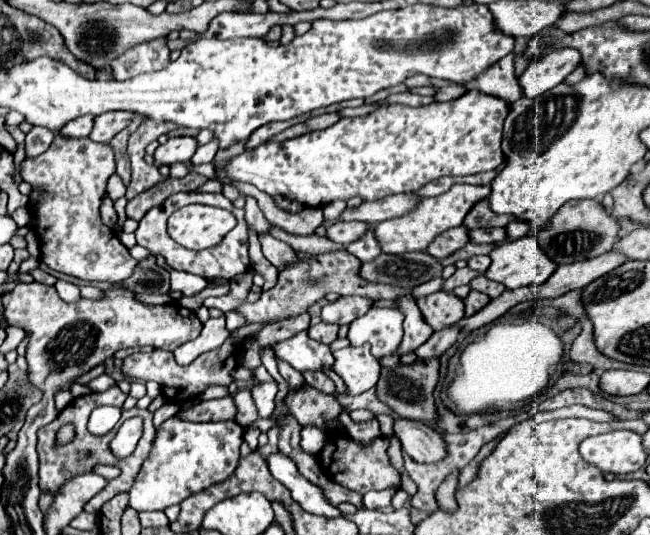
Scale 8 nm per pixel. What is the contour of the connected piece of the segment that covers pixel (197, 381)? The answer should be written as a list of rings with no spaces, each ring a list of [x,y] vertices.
[[[228,336],[228,340],[220,348],[200,354],[188,366],[178,366],[172,352],[166,352],[166,350],[152,350],[150,354],[132,354],[124,358],[124,374],[144,378],[144,380],[156,380],[162,384],[162,392],[168,396],[170,402],[184,402],[184,400],[190,400],[192,396],[202,394],[202,390],[210,384],[228,386],[234,380],[232,370],[236,368],[236,362],[238,362],[238,354],[236,354],[238,350],[240,348],[236,346],[234,338]]]

